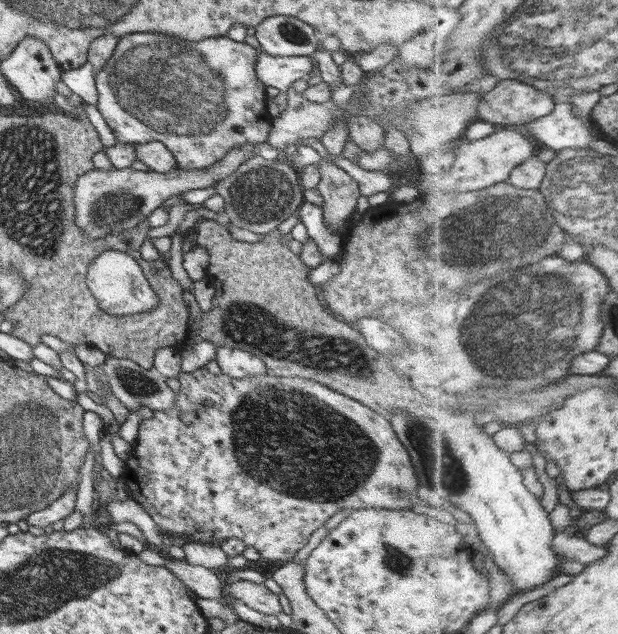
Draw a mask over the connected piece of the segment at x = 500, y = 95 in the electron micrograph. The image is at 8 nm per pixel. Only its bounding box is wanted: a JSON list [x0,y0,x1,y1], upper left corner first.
[478,79,559,127]

